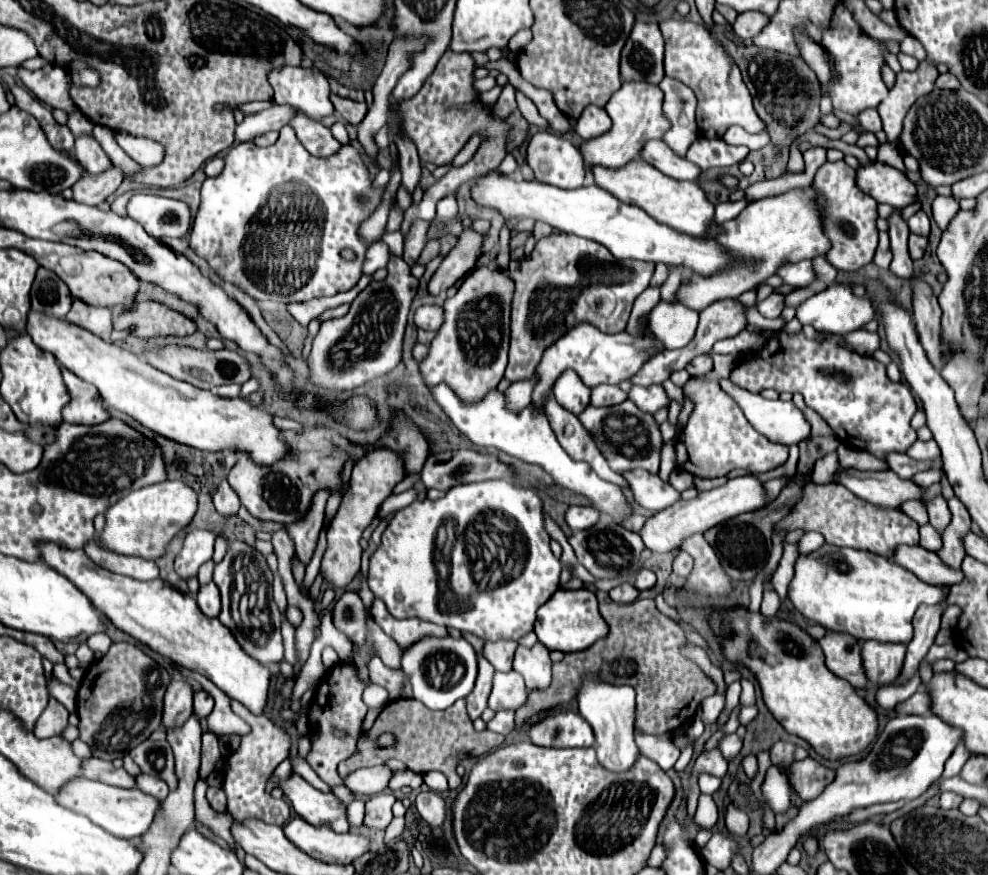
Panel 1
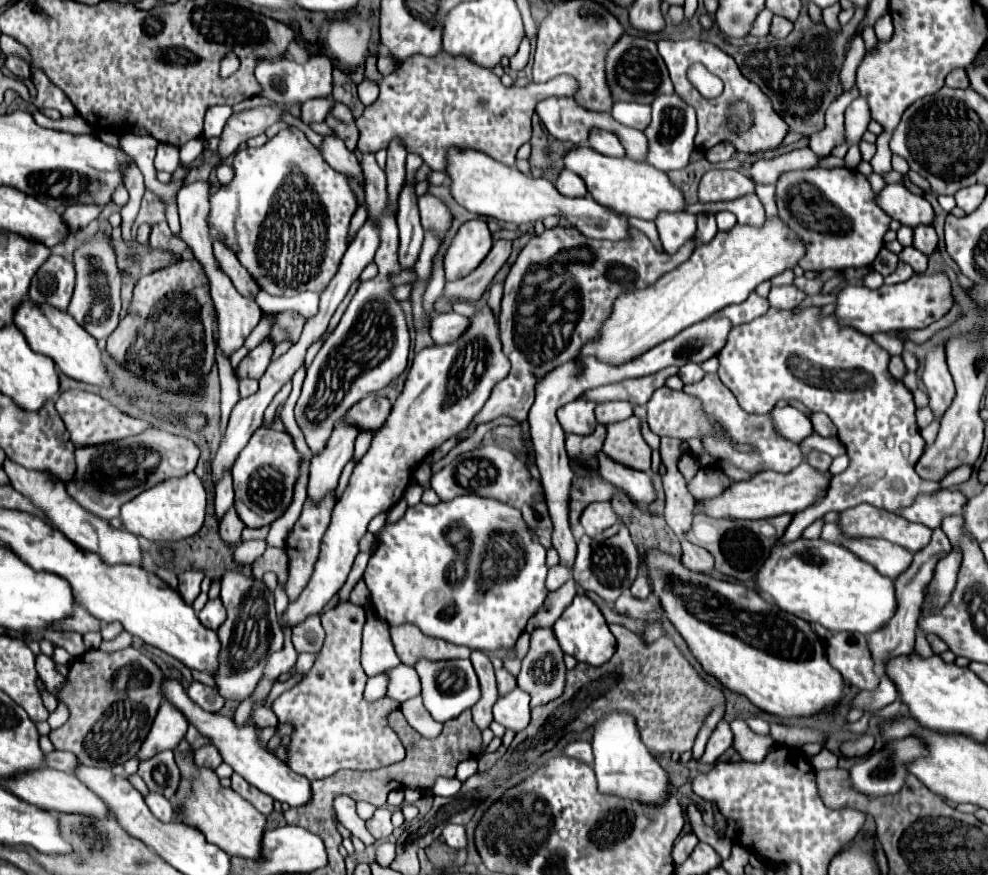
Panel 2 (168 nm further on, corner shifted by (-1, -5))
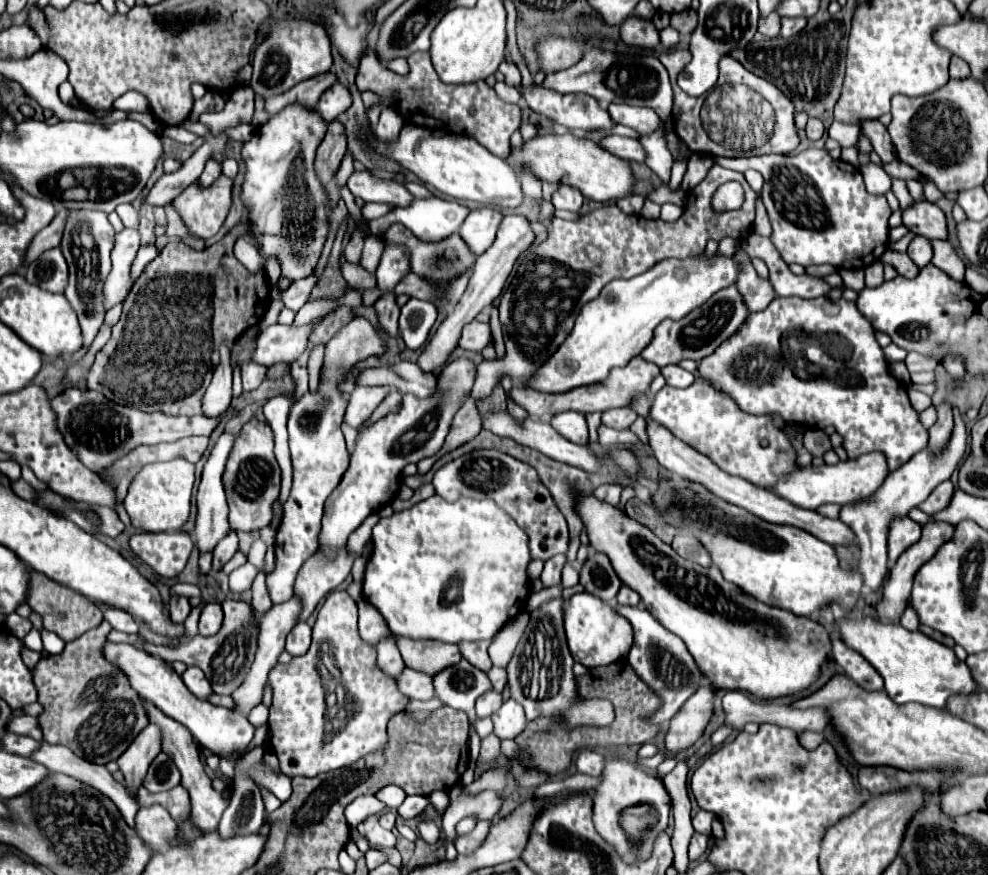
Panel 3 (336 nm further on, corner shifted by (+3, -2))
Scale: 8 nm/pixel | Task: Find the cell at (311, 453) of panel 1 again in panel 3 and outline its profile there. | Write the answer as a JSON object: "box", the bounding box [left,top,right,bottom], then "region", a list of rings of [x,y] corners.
{"box":[223,419,281,531],"region":[[[257,419],[245,423],[237,435],[235,451],[231,451],[223,473],[223,485],[229,503],[229,525],[233,531],[263,529],[273,519],[273,503],[277,501],[281,489],[281,471],[273,453],[273,445],[275,441],[269,423],[261,423]]]}

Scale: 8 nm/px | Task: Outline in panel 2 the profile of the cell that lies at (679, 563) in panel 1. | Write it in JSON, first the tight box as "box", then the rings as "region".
{"box":[681,540,715,572],"region":[[[683,540],[681,546],[683,546],[681,560],[689,570],[697,570],[697,572],[711,572],[713,570],[715,560],[711,558],[711,554],[707,550],[703,550],[701,546],[695,546],[687,540]]]}

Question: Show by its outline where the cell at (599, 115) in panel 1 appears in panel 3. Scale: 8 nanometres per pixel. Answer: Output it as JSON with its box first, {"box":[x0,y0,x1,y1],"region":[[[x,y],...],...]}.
{"box":[599,135,643,163],"region":[[[607,135],[599,141],[603,149],[607,149],[611,155],[627,159],[627,161],[637,161],[643,163],[643,147],[639,147],[637,139],[633,137],[621,137],[621,135]]]}

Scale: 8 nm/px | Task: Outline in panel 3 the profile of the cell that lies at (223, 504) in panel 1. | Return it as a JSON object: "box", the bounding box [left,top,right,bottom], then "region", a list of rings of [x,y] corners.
{"box":[213,531,239,571],"region":[[[231,531],[229,535],[225,535],[225,537],[217,543],[217,547],[215,547],[215,551],[213,551],[213,571],[221,569],[221,567],[235,555],[237,547],[239,547],[237,533]]]}

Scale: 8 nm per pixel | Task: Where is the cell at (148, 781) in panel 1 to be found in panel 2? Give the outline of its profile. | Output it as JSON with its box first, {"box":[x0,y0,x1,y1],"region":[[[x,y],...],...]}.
{"box":[145,792,173,822],"region":[[[149,792],[147,798],[145,798],[149,810],[153,812],[155,818],[159,818],[161,822],[171,822],[173,818],[173,808],[171,808],[171,802],[167,798],[163,798],[161,794],[157,792]]]}

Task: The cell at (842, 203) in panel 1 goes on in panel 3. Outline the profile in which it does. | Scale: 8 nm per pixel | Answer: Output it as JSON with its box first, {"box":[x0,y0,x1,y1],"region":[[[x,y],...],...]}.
{"box":[715,149,891,269],"region":[[[807,149],[793,157],[775,155],[775,153],[759,155],[759,157],[739,157],[739,159],[715,157],[715,163],[741,173],[747,169],[755,169],[763,173],[765,185],[763,185],[761,199],[773,225],[771,241],[785,263],[789,265],[799,263],[803,267],[829,263],[839,269],[865,269],[873,261],[879,261],[879,257],[885,253],[887,241],[889,241],[887,219],[891,215],[887,199],[883,195],[867,193],[863,175],[859,173],[859,169],[855,169],[853,165],[841,159],[831,159],[825,149]]]}

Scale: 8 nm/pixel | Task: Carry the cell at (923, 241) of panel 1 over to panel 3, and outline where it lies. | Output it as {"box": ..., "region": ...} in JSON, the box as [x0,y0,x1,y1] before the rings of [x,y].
{"box":[881,251,919,279],"region":[[[885,251],[885,253],[883,253],[883,257],[881,257],[881,261],[891,263],[891,265],[897,269],[897,273],[899,273],[899,275],[903,275],[903,277],[907,277],[907,279],[911,279],[911,277],[915,277],[915,275],[919,273],[919,267],[911,261],[911,257],[909,257],[907,253]]]}

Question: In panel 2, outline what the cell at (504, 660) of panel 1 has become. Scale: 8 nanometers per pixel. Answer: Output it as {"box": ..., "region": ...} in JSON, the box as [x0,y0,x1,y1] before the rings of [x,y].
{"box":[497,668,517,696],"region":[[[505,668],[497,670],[497,692],[499,692],[499,696],[503,696],[503,694],[511,692],[515,686],[517,686],[515,678],[513,678]]]}

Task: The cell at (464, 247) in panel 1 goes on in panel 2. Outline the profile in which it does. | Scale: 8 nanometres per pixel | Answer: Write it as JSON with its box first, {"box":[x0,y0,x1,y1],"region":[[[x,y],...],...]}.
{"box":[445,220,493,280],"region":[[[485,220],[465,222],[451,240],[451,246],[445,254],[445,276],[447,280],[457,280],[473,272],[481,260],[489,254],[493,246],[493,236]]]}

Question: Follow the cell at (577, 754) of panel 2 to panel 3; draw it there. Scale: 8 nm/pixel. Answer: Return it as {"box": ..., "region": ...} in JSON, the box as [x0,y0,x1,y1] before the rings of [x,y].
{"box":[575,749,603,777],"region":[[[581,749],[581,751],[577,753],[575,767],[577,767],[579,773],[585,773],[585,775],[593,775],[593,777],[597,777],[599,771],[603,769],[603,757],[601,757],[597,751]]]}

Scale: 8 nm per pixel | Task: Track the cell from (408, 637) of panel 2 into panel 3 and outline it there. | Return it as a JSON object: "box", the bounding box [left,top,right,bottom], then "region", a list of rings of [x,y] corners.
{"box":[397,635,461,675],"region":[[[397,635],[397,647],[407,667],[429,675],[439,673],[447,665],[455,665],[461,659],[459,647],[443,641],[415,641]]]}

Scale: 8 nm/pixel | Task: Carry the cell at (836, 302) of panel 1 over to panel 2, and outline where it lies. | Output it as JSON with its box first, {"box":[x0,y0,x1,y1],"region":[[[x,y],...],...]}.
{"box":[835,274,953,334],"region":[[[915,274],[907,282],[899,282],[895,286],[881,286],[877,290],[869,290],[865,286],[847,286],[837,292],[837,310],[835,316],[843,326],[853,326],[863,334],[877,332],[905,332],[905,330],[921,330],[931,322],[943,318],[953,306],[951,280],[947,274]]]}

